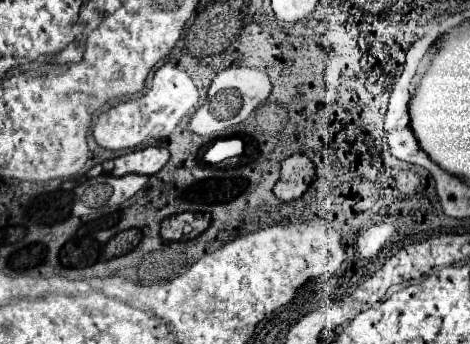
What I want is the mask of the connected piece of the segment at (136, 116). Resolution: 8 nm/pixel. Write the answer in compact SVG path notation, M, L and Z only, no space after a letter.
M164 64L162 68L156 70L154 76L156 78L154 78L154 84L150 90L146 90L144 94L140 94L128 102L120 102L118 106L114 106L98 116L92 134L94 134L94 140L102 148L108 148L108 150L134 148L152 138L156 138L156 140L168 138L176 130L180 120L190 118L196 112L198 88L194 86L188 72L184 72L172 64Z

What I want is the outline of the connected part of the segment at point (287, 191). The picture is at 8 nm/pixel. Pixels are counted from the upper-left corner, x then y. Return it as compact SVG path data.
M294 154L282 162L280 178L272 192L278 200L290 202L300 198L306 192L306 188L312 184L312 180L314 180L312 162L302 154Z

